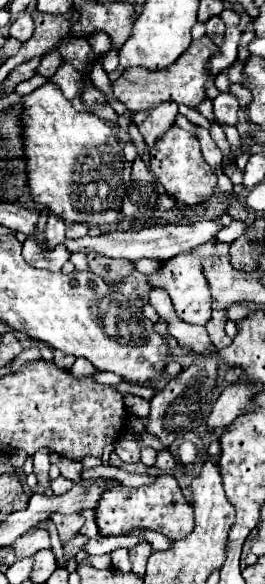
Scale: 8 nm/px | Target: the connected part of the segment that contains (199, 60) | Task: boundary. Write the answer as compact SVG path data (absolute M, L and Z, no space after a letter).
M202 36L200 40L194 40L190 48L166 70L148 70L148 68L126 68L118 80L112 82L114 98L120 100L132 114L152 110L160 102L176 102L186 104L190 108L196 108L204 100L204 84L206 80L212 80L212 76L206 70L208 56L214 54L218 46L208 38Z

